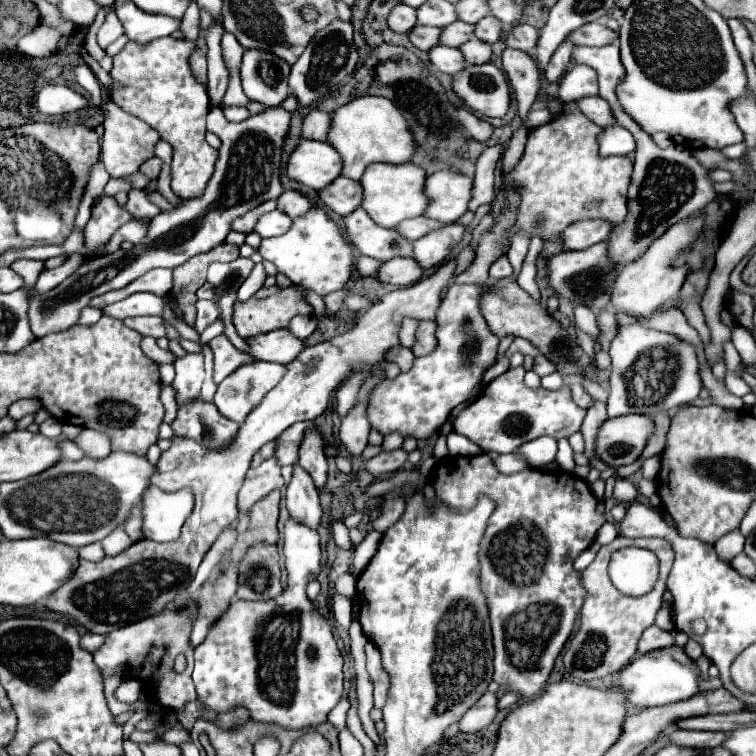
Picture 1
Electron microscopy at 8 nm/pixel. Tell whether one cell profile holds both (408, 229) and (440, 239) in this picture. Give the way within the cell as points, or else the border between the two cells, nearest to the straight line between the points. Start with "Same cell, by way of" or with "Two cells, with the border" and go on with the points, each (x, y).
Two cells, with the border (411, 242), (413, 240), (419, 239), (420, 237), (423, 237), (426, 233), (430, 233), (430, 231), (441, 229), (444, 225)

